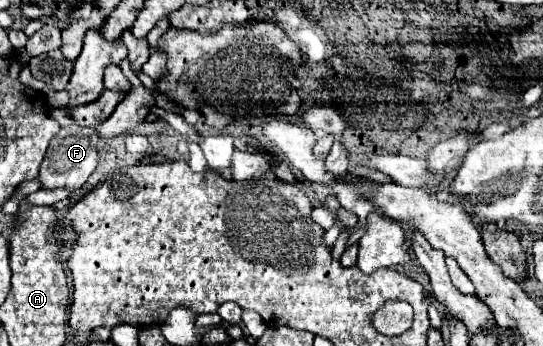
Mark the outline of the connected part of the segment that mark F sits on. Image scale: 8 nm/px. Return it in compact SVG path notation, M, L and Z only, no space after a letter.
M60 107L60 109L50 111L50 115L60 123L62 129L50 141L50 147L46 151L46 157L42 161L42 169L38 175L42 181L42 187L46 187L46 189L56 189L56 187L66 187L70 191L80 189L98 165L98 133L90 127L80 127L72 119L68 109L70 107Z

